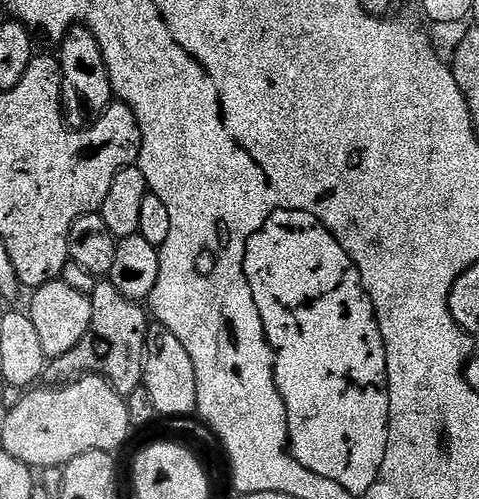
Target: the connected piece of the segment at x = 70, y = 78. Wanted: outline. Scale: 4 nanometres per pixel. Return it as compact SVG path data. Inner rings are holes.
M82 25L71 27L66 38L61 40L60 47L62 52L57 52L56 58L62 66L62 115L67 127L90 127L116 99L104 53L96 37Z

